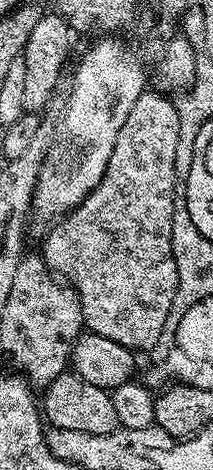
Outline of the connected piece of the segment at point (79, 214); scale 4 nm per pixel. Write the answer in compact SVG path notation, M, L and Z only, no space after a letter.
M146 90L140 95L138 102L134 102L134 107L130 110L130 114L126 114L126 122L122 126L122 130L118 130L118 142L114 142L114 154L110 154L110 162L106 166L102 178L94 186L91 194L77 208L59 217L49 227L53 228L49 230L48 237L44 240L44 249L42 249L42 255L44 261L48 263L48 267L52 269L53 273L63 277L70 287L76 291L76 296L80 299L80 309L84 315L84 328L94 334L102 334L102 338L111 338L114 342L118 342L118 346L126 346L133 350L141 350L140 348L150 350L158 342L158 338L162 338L162 326L166 326L166 314L170 314L170 306L174 302L174 294L178 286L178 270L172 253L174 247L172 243L172 229L174 227L172 215L176 212L178 196L176 159L181 155L178 150L180 114L181 109L179 107L175 108L160 92Z

